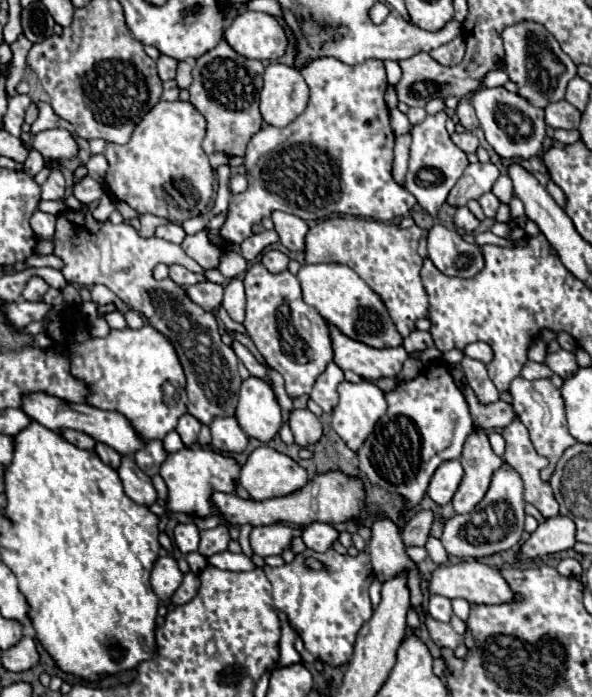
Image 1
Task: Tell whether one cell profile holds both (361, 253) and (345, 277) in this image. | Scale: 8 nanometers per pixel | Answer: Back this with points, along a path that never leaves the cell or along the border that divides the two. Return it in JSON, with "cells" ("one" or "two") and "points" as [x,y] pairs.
{"cells":"two","points":[[306,263],[344,264],[344,266],[352,268],[380,296],[400,336]]}

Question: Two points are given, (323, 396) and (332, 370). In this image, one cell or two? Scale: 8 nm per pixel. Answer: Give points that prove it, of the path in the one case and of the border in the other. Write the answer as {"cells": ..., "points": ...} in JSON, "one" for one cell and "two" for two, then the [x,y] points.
{"cells":"one","points":[[330,387]]}

